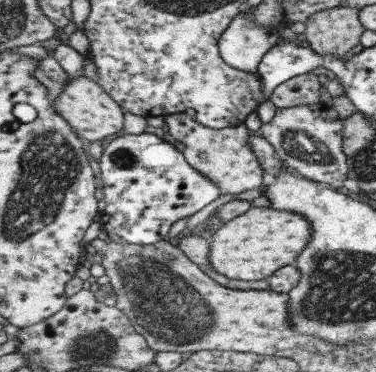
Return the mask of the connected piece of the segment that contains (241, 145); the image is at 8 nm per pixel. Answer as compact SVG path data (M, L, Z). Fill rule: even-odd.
M184 111L166 115L165 123L166 131L186 146L186 149L181 152L186 162L216 183L220 187L221 194L238 195L263 185L264 170L249 145L251 135L244 124L225 129L206 128Z

